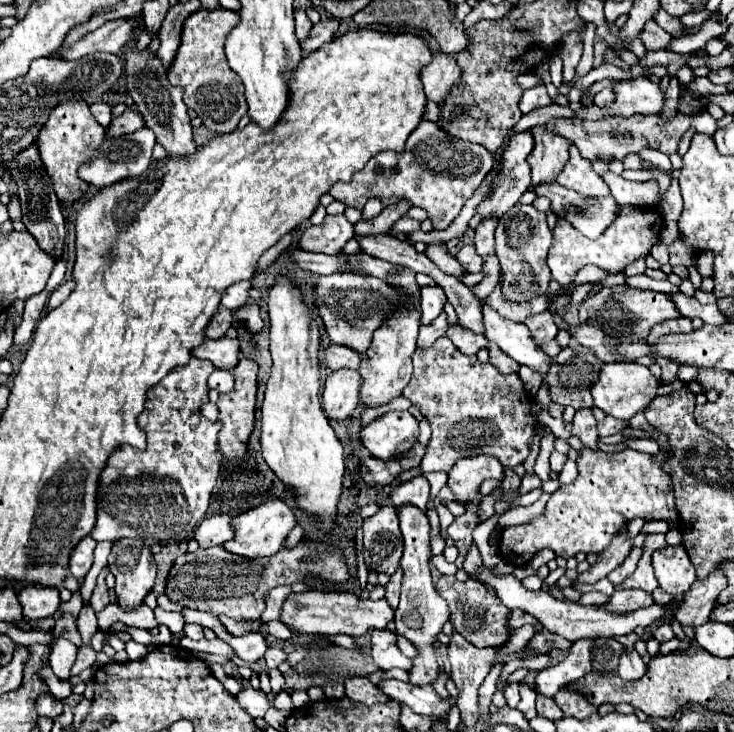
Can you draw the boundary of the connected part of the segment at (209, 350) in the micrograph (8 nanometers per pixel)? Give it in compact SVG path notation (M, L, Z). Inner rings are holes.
M218 338L218 340L204 340L198 348L194 348L192 356L198 356L202 360L210 360L220 370L232 370L240 362L240 342L230 338Z

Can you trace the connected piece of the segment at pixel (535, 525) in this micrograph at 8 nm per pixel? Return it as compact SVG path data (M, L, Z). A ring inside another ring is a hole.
M654 430L650 438L664 448L662 460L632 448L624 448L622 452L582 450L578 460L578 478L568 486L560 486L550 496L544 514L530 524L512 526L502 532L498 546L502 558L514 566L526 566L542 548L550 548L566 560L574 558L578 552L598 554L612 544L612 538L632 518L644 518L646 522L666 520L670 524L678 524L672 478L668 472L664 472L664 464L672 458L672 448L664 432Z

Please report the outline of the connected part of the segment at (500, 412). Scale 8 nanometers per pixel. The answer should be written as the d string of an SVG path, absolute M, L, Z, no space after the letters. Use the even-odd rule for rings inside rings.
M446 336L438 338L434 346L426 350L418 348L412 354L412 360L412 380L404 388L402 396L420 408L432 426L432 438L428 442L428 452L420 464L422 474L400 484L390 494L394 506L414 504L426 510L426 504L430 500L430 482L424 476L426 472L448 474L458 458L470 458L478 454L498 458L504 468L516 468L530 454L538 426L542 428L544 436L552 434L552 430L540 424L540 420L530 412L532 398L524 392L524 384L518 374L504 376L490 362L480 364L476 356L462 354ZM512 412L516 416L510 416Z

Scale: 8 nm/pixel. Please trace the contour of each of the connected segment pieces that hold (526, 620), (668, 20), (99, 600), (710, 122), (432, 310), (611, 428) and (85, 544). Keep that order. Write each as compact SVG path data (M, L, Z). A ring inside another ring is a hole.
M512 609L511 617L508 620L508 630L514 630L520 628L525 624L532 624L535 627L536 633L540 632L543 629L541 623L536 620L532 615L520 610L520 609Z
M660 10L654 16L654 20L656 20L656 24L660 24L674 38L680 38L680 36L686 34L686 26L680 22L680 18L678 16L670 16L666 10Z
M102 570L102 572L100 572L100 576L98 576L98 584L96 584L96 588L94 588L94 592L92 592L92 598L90 598L94 612L100 612L100 610L104 610L104 608L110 604L108 588L106 588L106 582L104 582L106 574L108 574L108 570Z
M704 110L696 114L676 114L674 118L662 120L662 116L646 116L646 114L634 114L634 116L604 116L602 120L580 120L580 118L554 118L546 122L546 130L552 134L560 134L562 138L568 138L580 154L590 160L604 160L606 164L614 160L624 160L628 152L640 152L642 148L662 150L662 152L678 152L678 142L684 136L688 128L694 128L698 132L704 132L708 136L716 130L716 120Z
M440 286L434 288L422 288L420 290L420 312L422 312L422 324L430 324L436 316L444 312L446 294Z
M606 416L602 422L598 422L598 436L604 438L604 436L610 436L610 434L618 434L626 426L628 426L628 422L622 424L620 420L614 420L612 416Z
M86 536L86 540L82 540L82 544L78 544L78 548L74 548L72 558L70 558L70 572L74 574L74 578L82 580L90 566L92 566L92 554L94 554L96 542L92 536Z

